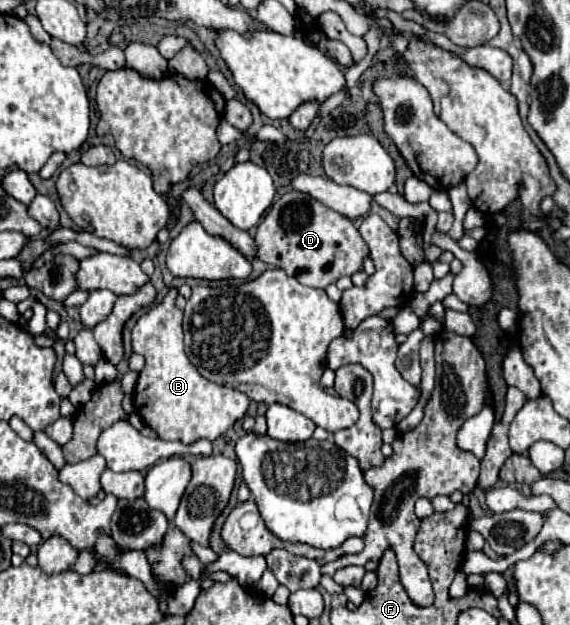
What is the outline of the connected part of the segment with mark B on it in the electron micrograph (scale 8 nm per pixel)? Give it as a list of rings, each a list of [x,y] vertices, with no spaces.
[[[172,287],[162,303],[140,315],[132,327],[132,351],[144,355],[146,359],[146,365],[136,381],[134,407],[142,421],[164,441],[192,443],[202,437],[214,441],[224,435],[236,419],[246,415],[250,399],[236,389],[208,381],[190,363],[184,351],[182,309],[176,307],[176,297],[178,289]]]

